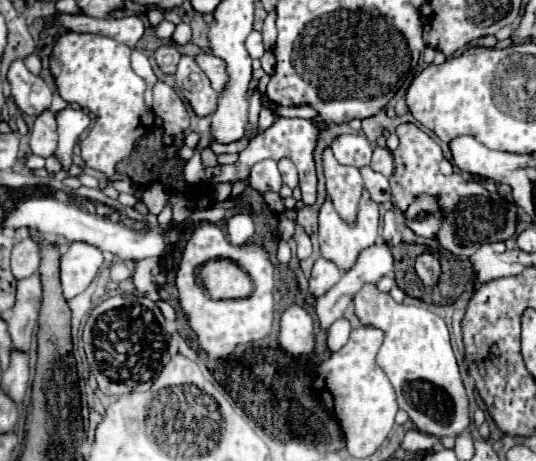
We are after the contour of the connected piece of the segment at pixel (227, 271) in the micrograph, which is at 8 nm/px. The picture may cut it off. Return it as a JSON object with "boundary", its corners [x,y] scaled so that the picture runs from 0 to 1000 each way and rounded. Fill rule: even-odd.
{"boundary":[[[397,562],[368,584],[368,610],[397,649],[453,649],[472,636],[468,601],[427,562]]]}

